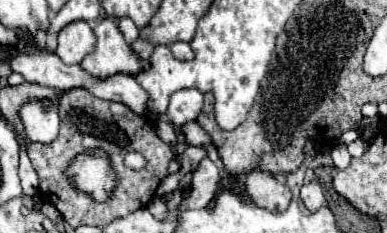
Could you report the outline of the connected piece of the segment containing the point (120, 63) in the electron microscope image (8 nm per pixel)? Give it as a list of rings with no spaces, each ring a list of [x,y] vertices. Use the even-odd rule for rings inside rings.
[[[101,19],[97,25],[93,25],[93,33],[97,37],[95,49],[85,55],[81,63],[81,67],[93,77],[107,77],[115,73],[135,75],[137,71],[147,67],[147,61],[139,59],[133,49],[125,43],[113,19]]]

